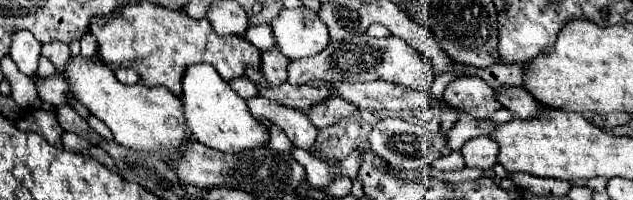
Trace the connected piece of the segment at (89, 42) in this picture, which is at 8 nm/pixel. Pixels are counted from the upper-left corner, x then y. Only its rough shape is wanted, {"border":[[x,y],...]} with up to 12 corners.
{"border":[[81,39],[81,57],[97,61],[97,39]]}

